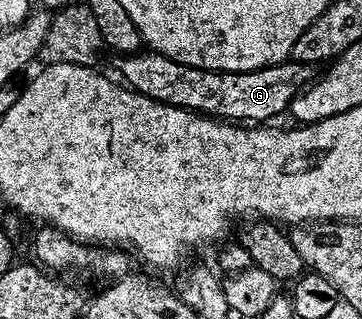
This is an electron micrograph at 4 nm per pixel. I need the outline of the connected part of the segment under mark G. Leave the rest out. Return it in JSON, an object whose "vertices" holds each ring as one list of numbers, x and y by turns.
{"vertices":[[138,50,122,55,118,60,121,60,117,64,117,72,122,76,120,79,140,96,225,122,276,121,273,119,288,109,289,103,302,88,309,87,315,76,314,65,298,64,292,58,284,64,272,64,246,72,212,72,192,68,152,50]]}

